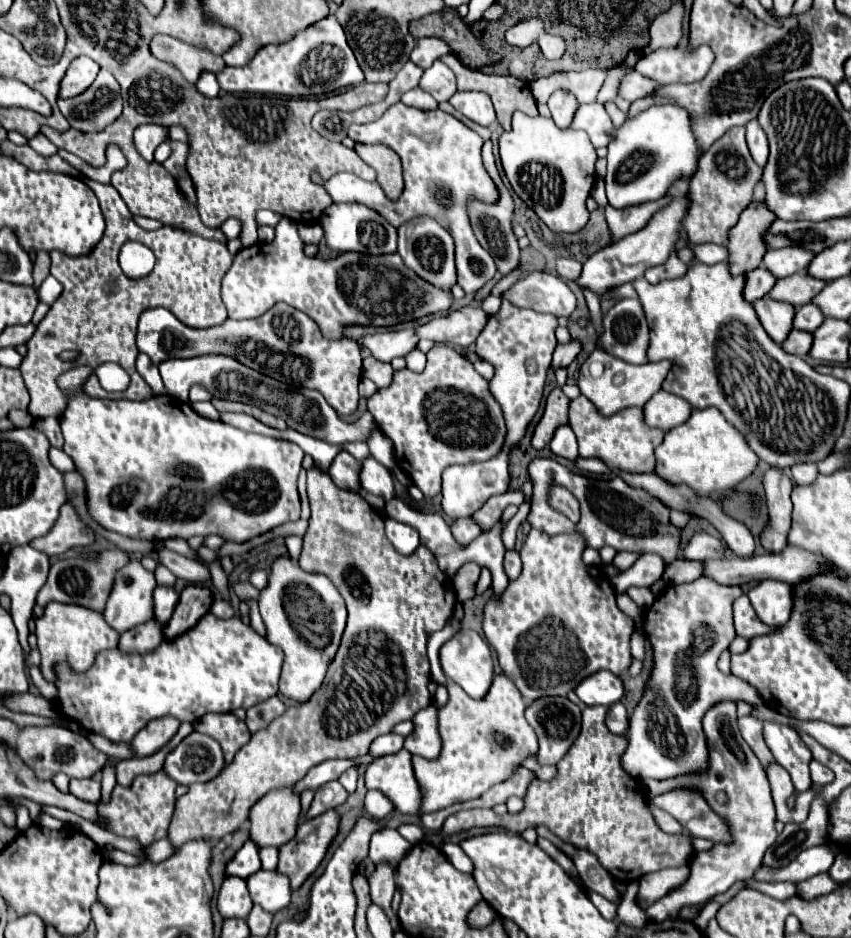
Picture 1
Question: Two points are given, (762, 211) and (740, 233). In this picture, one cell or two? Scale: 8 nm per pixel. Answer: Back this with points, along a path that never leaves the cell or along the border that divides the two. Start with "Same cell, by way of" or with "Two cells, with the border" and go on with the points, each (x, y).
Same cell, by way of (750, 221)

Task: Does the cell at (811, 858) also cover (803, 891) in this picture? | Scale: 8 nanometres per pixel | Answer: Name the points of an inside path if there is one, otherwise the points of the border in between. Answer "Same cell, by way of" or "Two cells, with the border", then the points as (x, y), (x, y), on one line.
Two cells, with the border (797, 884), (799, 882), (805, 881), (806, 879), (809, 879), (810, 877), (815, 877), (816, 875), (828, 872)

